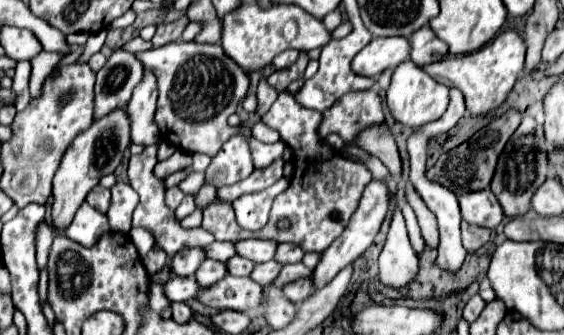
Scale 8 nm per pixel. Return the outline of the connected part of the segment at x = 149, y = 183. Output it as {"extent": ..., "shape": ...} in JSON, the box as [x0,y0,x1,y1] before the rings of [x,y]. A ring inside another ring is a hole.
{"extent":[129,147,215,257],"shape":[[[145,147],[145,151],[141,155],[133,155],[129,161],[129,183],[131,187],[139,193],[139,205],[133,211],[133,225],[135,227],[145,227],[155,235],[157,245],[169,255],[173,257],[177,251],[185,248],[205,248],[209,243],[215,241],[214,236],[205,231],[203,227],[195,227],[195,229],[185,229],[181,227],[181,223],[175,219],[175,211],[171,211],[165,205],[165,183],[163,179],[157,179],[153,173],[153,167],[157,165],[157,147]]]}

